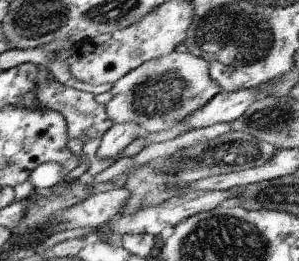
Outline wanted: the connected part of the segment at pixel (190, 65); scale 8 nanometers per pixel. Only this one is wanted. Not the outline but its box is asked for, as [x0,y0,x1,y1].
[105,51,221,134]

